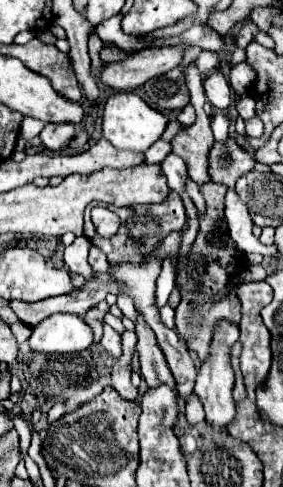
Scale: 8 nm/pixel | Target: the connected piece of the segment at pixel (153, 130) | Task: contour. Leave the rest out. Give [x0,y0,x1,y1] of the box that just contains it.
[101,92,169,152]

